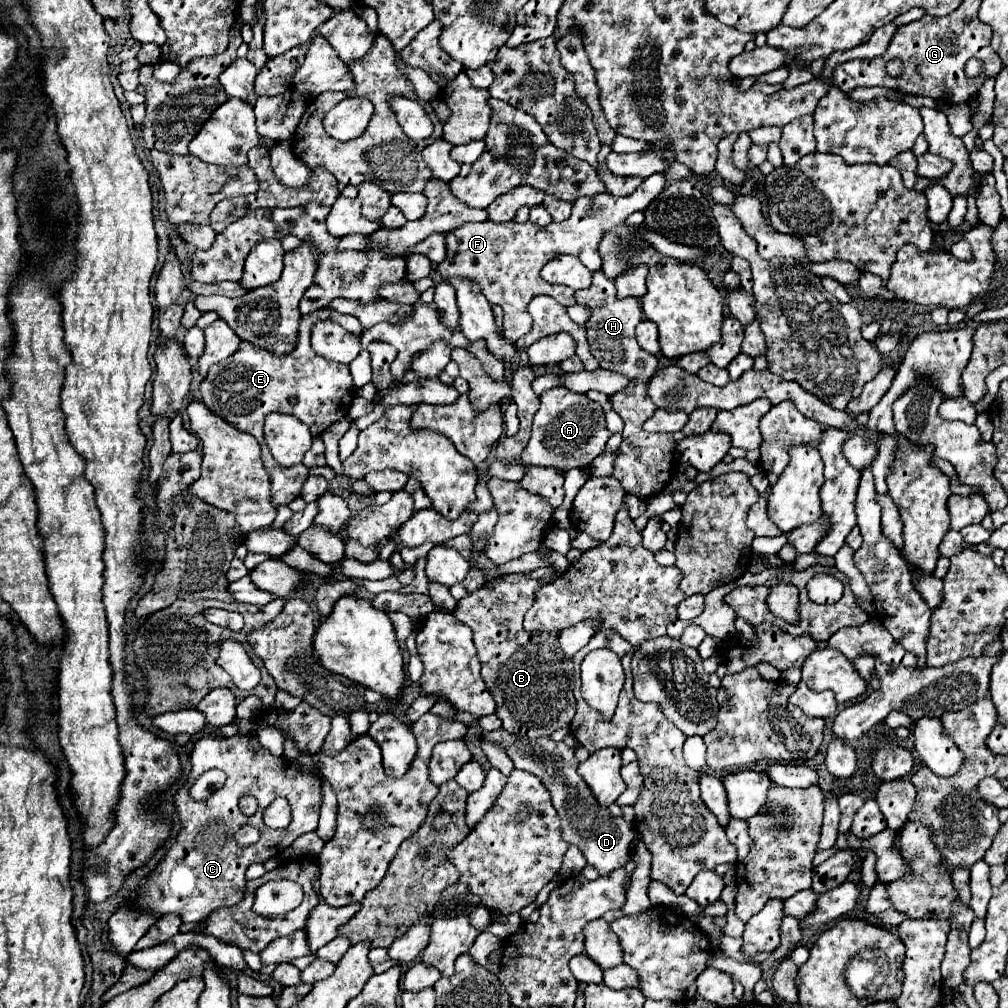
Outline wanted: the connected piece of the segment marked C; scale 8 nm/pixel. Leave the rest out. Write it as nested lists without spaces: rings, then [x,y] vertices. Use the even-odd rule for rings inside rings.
[[[204,736],[194,744],[190,754],[192,772],[174,796],[176,812],[180,816],[182,828],[172,848],[160,862],[160,866],[150,874],[150,878],[140,882],[140,888],[128,902],[138,910],[154,914],[178,914],[184,922],[202,922],[210,912],[222,906],[236,906],[244,898],[246,878],[244,872],[254,862],[266,862],[292,842],[318,826],[318,814],[322,804],[322,778],[306,774],[288,758],[272,756],[266,748],[260,748],[256,736]],[[218,768],[228,778],[226,784],[210,794],[206,800],[192,800],[190,784],[206,770]],[[244,794],[252,794],[258,800],[258,810],[254,816],[244,816],[238,808],[238,800]],[[274,798],[286,798],[292,808],[292,822],[284,830],[272,830],[262,822],[262,812]],[[244,826],[256,826],[260,830],[260,840],[250,846],[238,846],[234,834]]]

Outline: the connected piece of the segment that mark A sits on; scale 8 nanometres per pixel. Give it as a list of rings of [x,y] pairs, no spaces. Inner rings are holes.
[[[558,386],[540,396],[540,410],[534,416],[532,436],[522,452],[522,462],[526,466],[546,466],[564,472],[572,468],[588,468],[590,462],[602,454],[610,436],[612,434],[606,430],[604,422],[604,410],[598,402]]]

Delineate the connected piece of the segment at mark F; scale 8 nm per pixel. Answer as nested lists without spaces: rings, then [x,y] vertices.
[[[652,174],[644,180],[634,194],[630,196],[612,196],[598,194],[594,198],[580,198],[572,206],[572,216],[564,222],[552,222],[544,228],[532,222],[504,222],[496,224],[492,220],[486,222],[468,222],[446,234],[446,260],[438,264],[438,272],[444,280],[452,276],[470,278],[480,284],[482,294],[490,304],[498,304],[504,310],[504,336],[506,340],[516,342],[524,334],[532,330],[532,316],[528,314],[528,304],[534,296],[552,296],[562,306],[572,306],[574,290],[558,284],[546,284],[540,276],[540,270],[546,262],[560,254],[578,256],[580,262],[596,272],[602,268],[602,258],[598,254],[600,238],[610,232],[610,228],[618,222],[624,222],[632,212],[646,210],[646,206],[666,188],[664,174]]]

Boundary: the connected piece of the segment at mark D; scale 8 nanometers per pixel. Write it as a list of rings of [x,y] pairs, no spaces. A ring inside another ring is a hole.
[[[504,728],[496,732],[482,734],[484,742],[498,744],[504,748],[504,752],[510,756],[516,768],[526,770],[534,776],[538,776],[544,786],[550,792],[552,806],[556,808],[560,820],[562,820],[562,838],[568,844],[574,844],[582,850],[588,864],[592,864],[600,876],[610,876],[612,870],[624,868],[630,860],[630,842],[636,836],[636,830],[632,824],[624,822],[624,818],[614,818],[608,808],[602,808],[598,800],[592,796],[592,790],[584,782],[584,778],[576,772],[578,760],[574,756],[574,748],[566,746],[564,742],[554,742],[552,738],[536,738],[536,740],[524,740],[518,736],[512,736]]]

